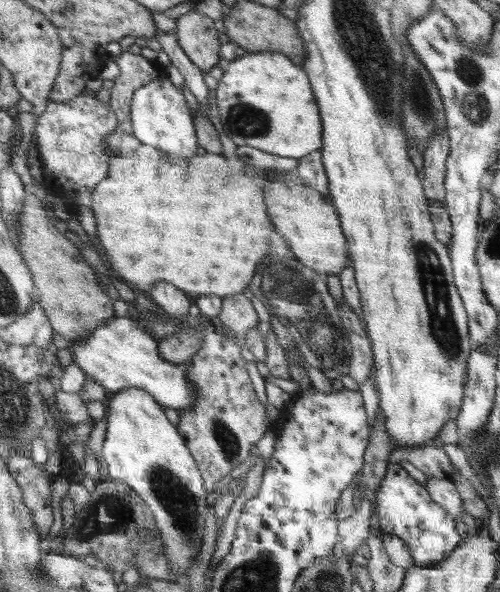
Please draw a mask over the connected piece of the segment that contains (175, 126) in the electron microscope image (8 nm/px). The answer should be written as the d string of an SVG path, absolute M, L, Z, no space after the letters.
M168 76L140 87L133 101L133 129L144 146L154 146L180 156L180 160L190 160L196 156L198 142L194 134L194 116L190 112L184 90L172 84Z

